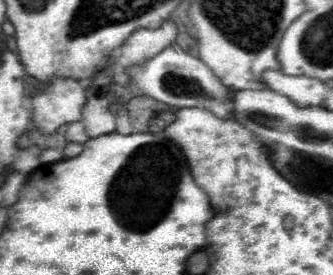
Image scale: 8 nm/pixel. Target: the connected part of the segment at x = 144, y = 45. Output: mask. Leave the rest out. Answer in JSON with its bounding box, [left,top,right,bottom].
[113,20,177,86]

